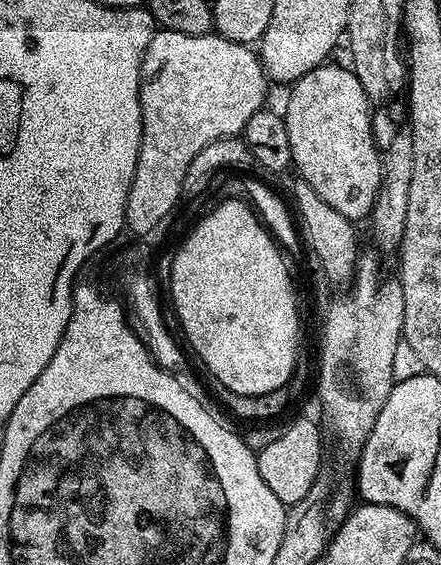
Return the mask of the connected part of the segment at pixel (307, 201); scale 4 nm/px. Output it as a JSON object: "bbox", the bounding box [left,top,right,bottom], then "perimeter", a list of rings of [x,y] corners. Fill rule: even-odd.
{"bbox":[293,181,360,285],"perimeter":[[[298,181],[294,187],[293,210],[296,212],[296,223],[300,228],[301,238],[315,260],[321,263],[331,285],[349,284],[354,277],[354,269],[358,262],[360,248],[358,248],[358,231],[355,224],[344,213],[336,213],[312,185]]]}

